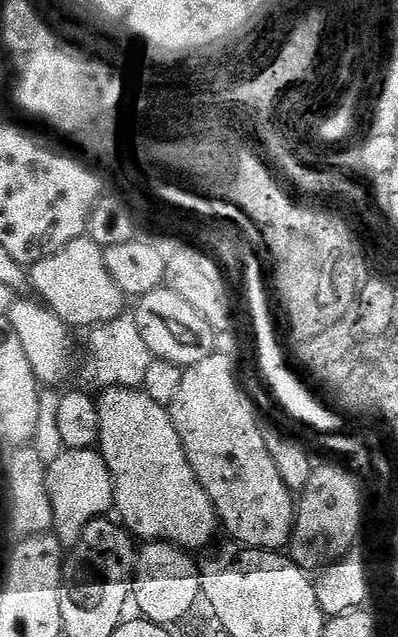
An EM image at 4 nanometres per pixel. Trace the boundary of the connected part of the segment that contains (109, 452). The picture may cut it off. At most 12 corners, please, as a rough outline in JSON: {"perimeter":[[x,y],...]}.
{"perimeter":[[97,397],[114,512],[144,542],[220,528],[164,406]]}

